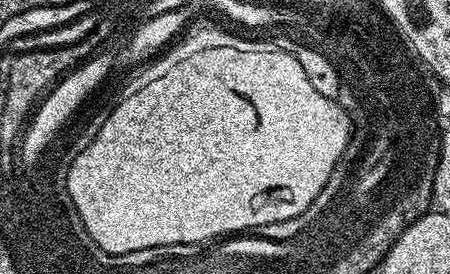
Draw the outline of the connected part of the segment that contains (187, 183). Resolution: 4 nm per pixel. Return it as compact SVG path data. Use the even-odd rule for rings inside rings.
M236 45L233 49L212 49L207 55L191 57L190 63L175 65L167 75L149 77L146 84L138 87L138 91L124 93L123 96L121 96L114 107L114 111L110 111L106 123L102 123L102 131L98 131L98 135L94 135L90 147L86 147L86 151L82 151L82 155L78 155L78 159L74 159L74 163L67 166L68 194L74 203L74 207L78 211L78 215L82 219L82 223L86 227L86 231L90 235L90 239L94 239L94 243L98 243L98 247L102 251L108 251L114 255L126 255L130 251L142 251L146 247L162 247L163 245L174 244L198 244L202 241L220 239L225 235L240 235L245 231L259 231L266 223L278 223L282 219L294 219L294 215L306 211L306 207L310 207L310 203L314 203L314 199L318 199L322 187L326 187L326 183L330 179L335 165L339 163L341 155L346 151L351 137L352 121L348 118L347 111L334 99L330 99L326 95L321 95L321 93L311 85L310 78L306 76L306 71L302 71L302 67L298 64L298 59L294 59L294 55L287 48L279 47L276 51L246 51L240 45Z

